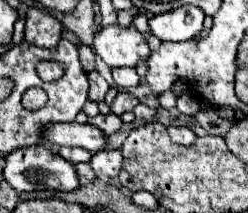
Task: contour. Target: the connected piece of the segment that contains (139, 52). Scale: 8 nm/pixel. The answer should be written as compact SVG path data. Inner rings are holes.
M108 25L96 33L94 53L108 67L136 67L138 61L150 55L146 39L136 31L136 27Z

